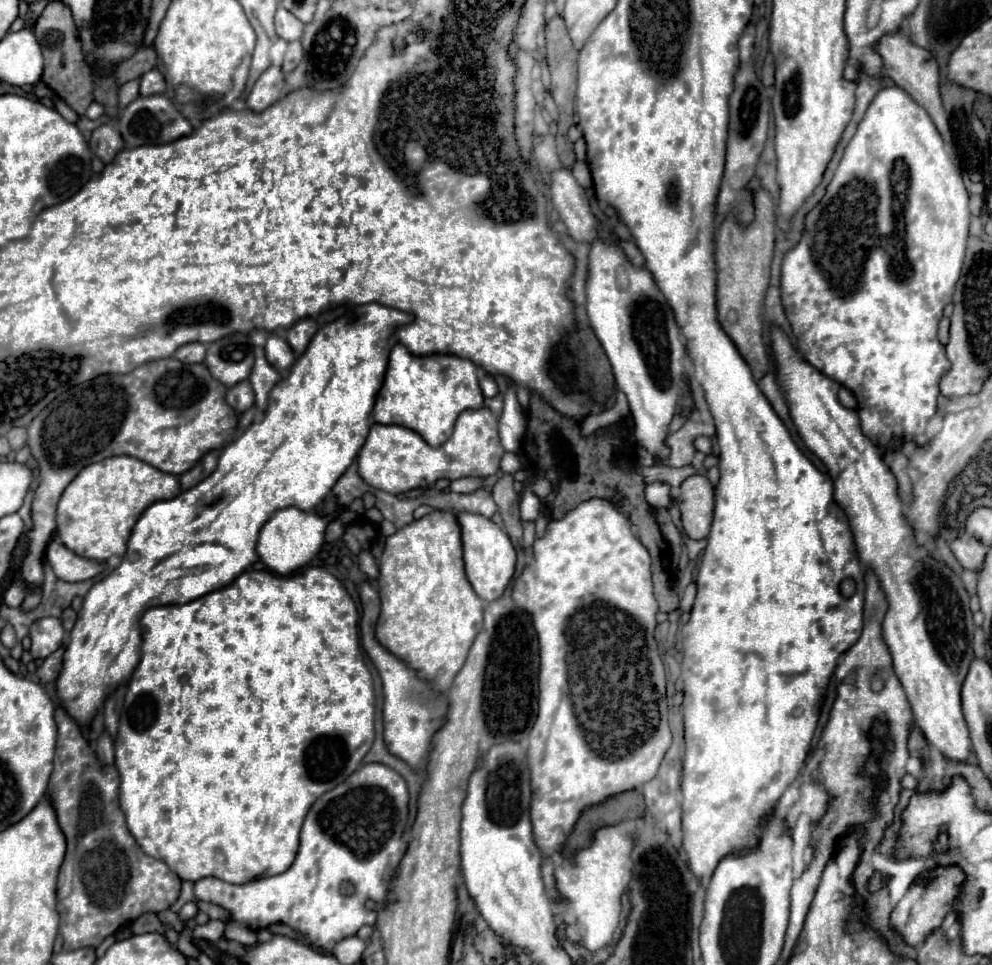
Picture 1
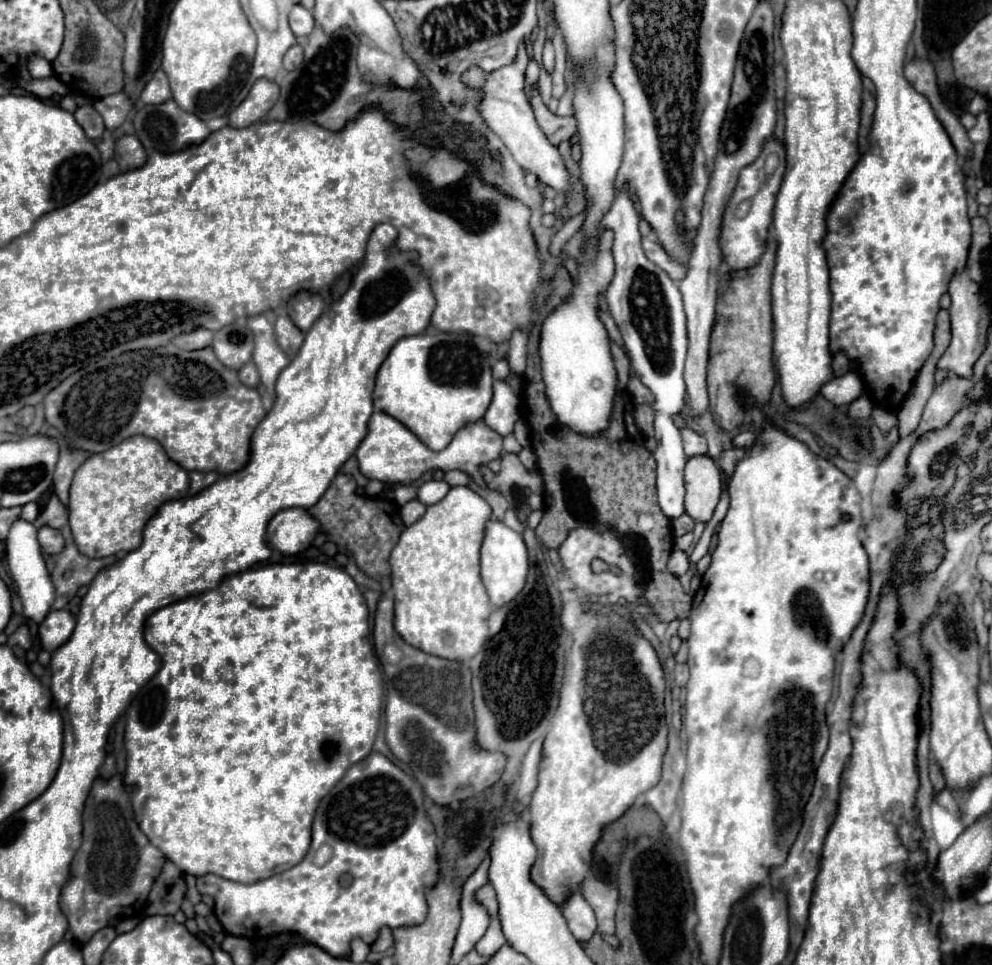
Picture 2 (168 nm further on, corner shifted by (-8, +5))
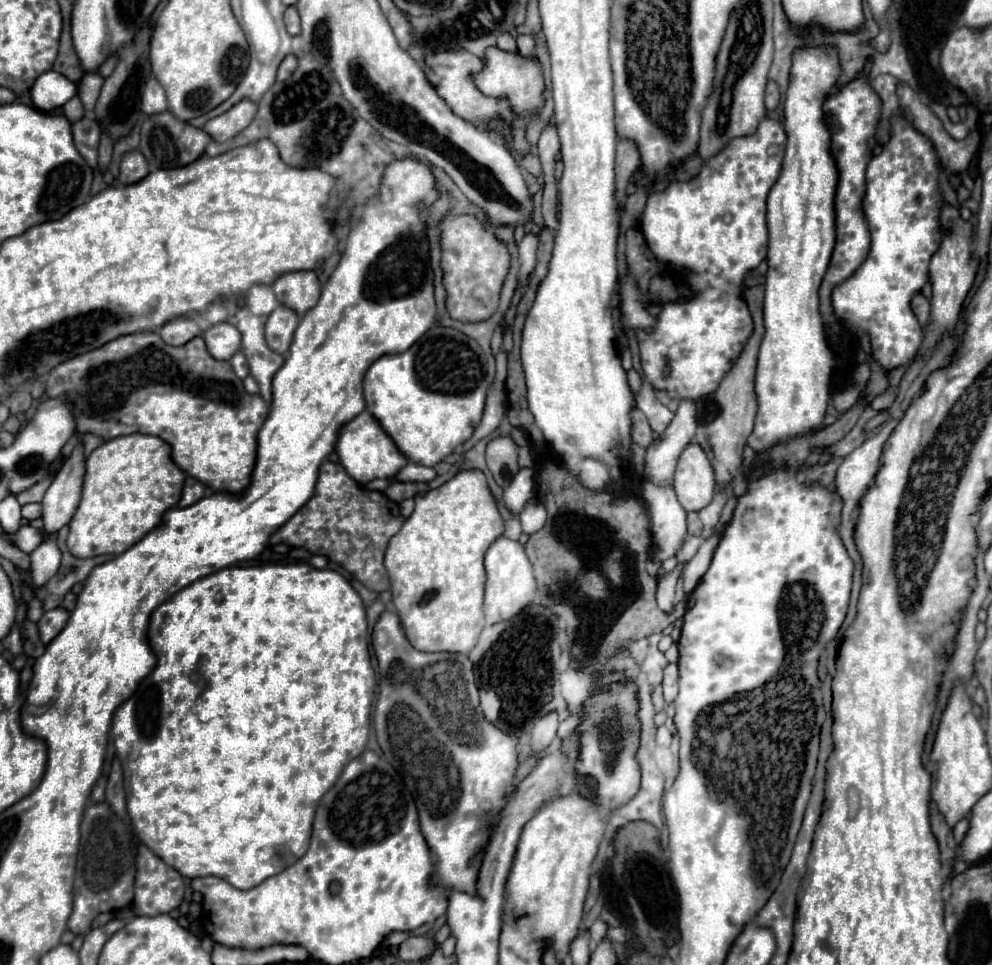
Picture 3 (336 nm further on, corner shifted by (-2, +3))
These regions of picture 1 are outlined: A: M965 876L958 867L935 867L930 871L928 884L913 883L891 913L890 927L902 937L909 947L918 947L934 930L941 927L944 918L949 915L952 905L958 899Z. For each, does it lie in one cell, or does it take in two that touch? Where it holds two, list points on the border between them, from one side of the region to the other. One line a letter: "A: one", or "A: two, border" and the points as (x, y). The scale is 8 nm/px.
A: one

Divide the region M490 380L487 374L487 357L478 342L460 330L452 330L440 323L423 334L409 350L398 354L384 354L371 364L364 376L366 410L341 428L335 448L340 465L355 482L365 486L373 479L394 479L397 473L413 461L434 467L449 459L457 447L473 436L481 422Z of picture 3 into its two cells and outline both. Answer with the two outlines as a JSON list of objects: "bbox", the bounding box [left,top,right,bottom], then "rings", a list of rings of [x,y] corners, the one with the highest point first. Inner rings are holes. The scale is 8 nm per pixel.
[{"bbox":[364,323,490,467],"rings":[[[437,323],[409,350],[398,354],[384,354],[371,364],[364,376],[364,400],[366,410],[379,421],[407,460],[434,467],[442,460],[449,459],[447,455],[451,455],[455,447],[458,451],[473,436],[484,415],[490,382],[487,357],[478,342],[460,330],[452,330]]]},{"bbox":[335,410,409,486],"rings":[[[363,410],[353,421],[341,428],[335,448],[340,465],[355,482],[365,486],[373,479],[394,479],[397,473],[409,463],[407,457],[399,451],[393,439],[387,435],[381,424],[369,411]]]}]

